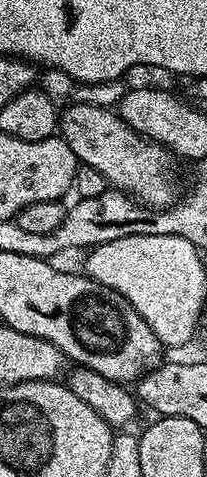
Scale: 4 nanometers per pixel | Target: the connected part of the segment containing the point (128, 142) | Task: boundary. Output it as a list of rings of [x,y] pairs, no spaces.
[[[74,100],[59,113],[59,133],[65,138],[65,142],[71,147],[71,151],[77,157],[80,164],[87,167],[95,167],[99,175],[112,188],[120,189],[122,193],[129,194],[134,200],[146,205],[150,209],[168,209],[170,205],[178,200],[177,193],[177,169],[175,158],[168,149],[162,145],[157,145],[154,141],[149,141],[143,135],[139,135],[121,117],[120,112],[112,108],[105,108],[101,105],[92,105],[89,102],[79,102]]]

